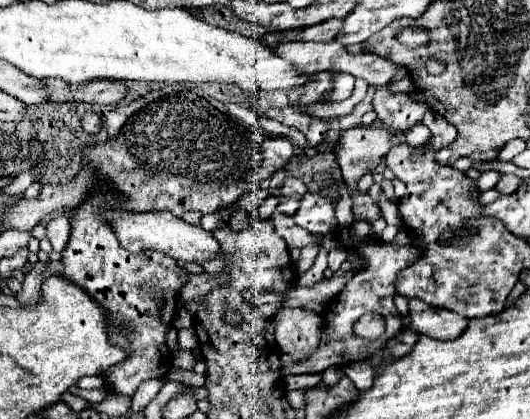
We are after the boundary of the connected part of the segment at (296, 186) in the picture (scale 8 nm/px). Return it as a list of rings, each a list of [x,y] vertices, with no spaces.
[[[286,178],[280,186],[280,196],[294,196],[294,194],[304,194],[308,188],[300,178]]]

